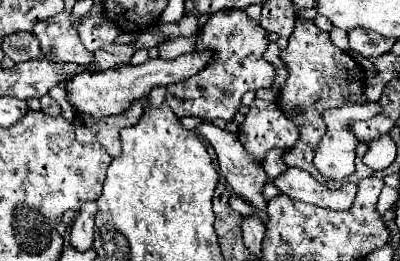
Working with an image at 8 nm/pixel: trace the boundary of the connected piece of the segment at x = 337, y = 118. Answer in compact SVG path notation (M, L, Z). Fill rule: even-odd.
M345 104L343 108L333 108L323 114L323 120L327 124L327 132L319 143L315 151L314 165L317 170L329 178L329 180L341 180L349 174L355 172L355 146L357 146L357 136L351 130L351 122L355 120L367 120L381 114L381 104Z

